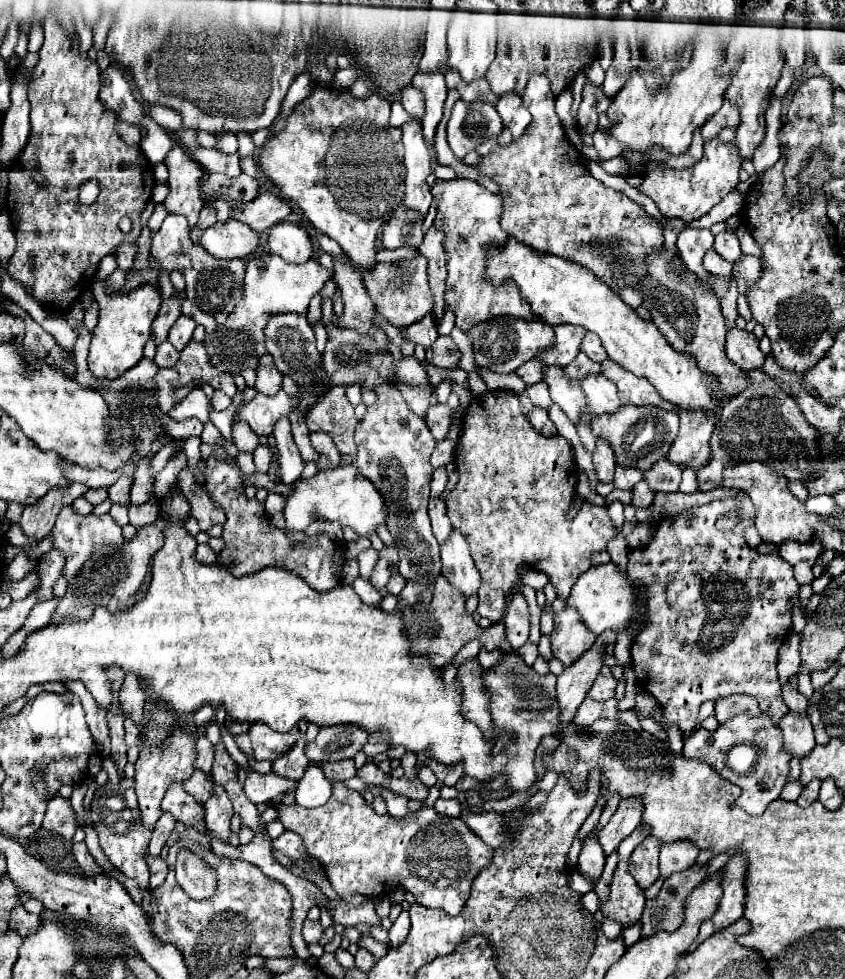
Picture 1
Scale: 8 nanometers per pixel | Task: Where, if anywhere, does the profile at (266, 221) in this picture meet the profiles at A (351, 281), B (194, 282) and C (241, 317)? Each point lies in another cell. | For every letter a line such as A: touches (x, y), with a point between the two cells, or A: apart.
A: apart
B: apart
C: apart

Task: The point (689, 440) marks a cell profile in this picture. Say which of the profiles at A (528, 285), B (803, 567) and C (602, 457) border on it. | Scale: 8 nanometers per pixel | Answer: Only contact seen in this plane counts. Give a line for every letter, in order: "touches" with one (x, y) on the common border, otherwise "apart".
A: touches (698, 410)
B: apart
C: apart

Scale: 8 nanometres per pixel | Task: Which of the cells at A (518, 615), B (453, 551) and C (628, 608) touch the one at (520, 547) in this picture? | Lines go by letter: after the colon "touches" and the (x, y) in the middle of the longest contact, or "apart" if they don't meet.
A: touches (507, 604)
B: touches (471, 557)
C: touches (576, 581)

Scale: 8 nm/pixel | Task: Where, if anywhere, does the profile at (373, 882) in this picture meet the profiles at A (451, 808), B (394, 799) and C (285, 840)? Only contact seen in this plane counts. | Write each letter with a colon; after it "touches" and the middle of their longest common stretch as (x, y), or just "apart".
A: touches (444, 815)
B: touches (395, 816)
C: touches (301, 839)

